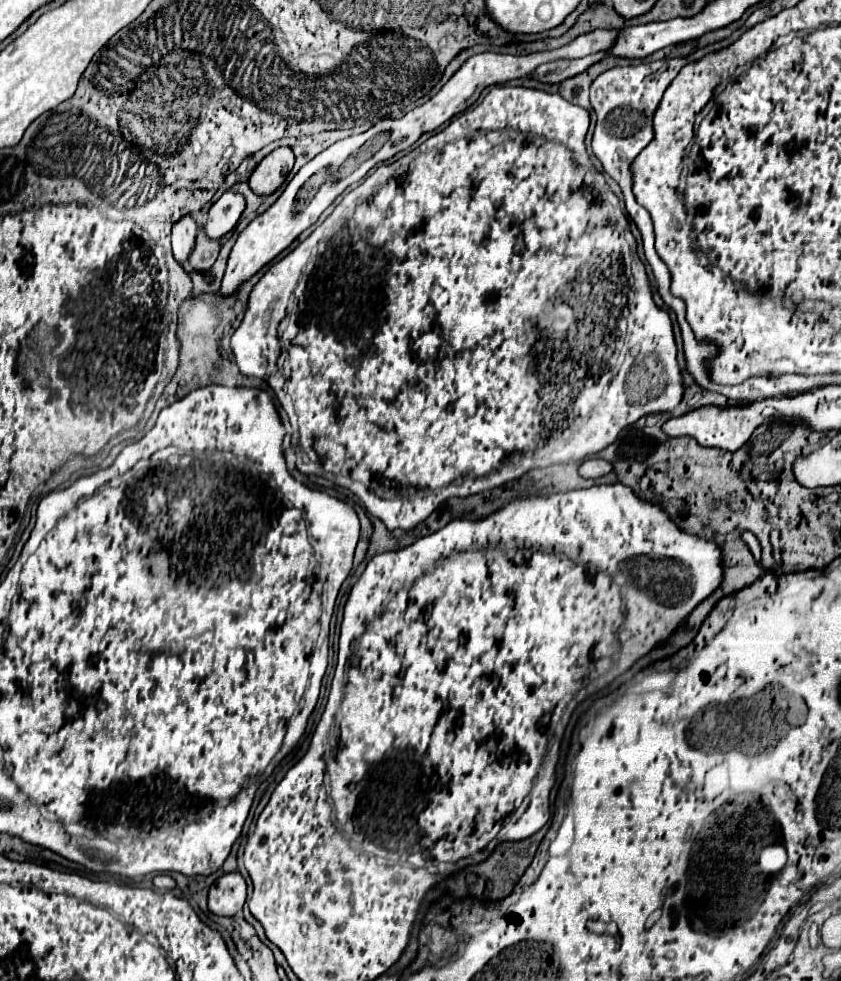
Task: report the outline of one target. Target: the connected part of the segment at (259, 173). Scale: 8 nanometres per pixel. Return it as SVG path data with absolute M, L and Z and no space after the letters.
M277 147L271 151L251 173L249 187L257 195L269 195L273 193L287 177L287 173L293 167L293 151L291 147Z

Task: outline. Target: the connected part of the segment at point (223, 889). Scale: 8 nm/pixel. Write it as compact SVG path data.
M239 871L223 873L215 887L209 889L209 911L215 915L233 917L243 909L247 897L247 883Z

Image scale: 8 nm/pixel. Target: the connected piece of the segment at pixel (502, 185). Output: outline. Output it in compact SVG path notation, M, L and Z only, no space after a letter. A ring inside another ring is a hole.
M495 85L495 86L493 86L493 87L492 87L492 88L491 88L491 90L490 90L490 91L489 91L489 93L487 93L487 95L485 95L485 99L483 99L483 101L481 101L481 103L479 103L479 105L477 105L477 107L475 107L475 109L471 109L471 111L465 111L465 113L463 113L463 115L461 115L461 117L459 117L459 119L455 119L455 121L453 121L453 123L449 123L449 125L447 125L447 127L445 127L445 129L443 129L443 131L439 131L439 133L435 133L435 135L433 135L433 137L429 137L429 139L427 139L427 141L423 141L423 143L421 143L421 145L419 145L419 147L417 147L417 149L413 149L413 151L411 151L411 153L407 153L407 155L405 155L405 157L401 157L401 159L397 159L397 161L393 161L393 163L389 163L389 165L381 165L381 167L377 167L377 169L375 169L375 171L373 171L373 173L371 173L371 175L369 175L369 177L367 177L367 179L365 179L365 181L363 181L363 183L361 183L361 185L359 185L359 187L355 187L355 189L353 189L353 191L349 191L349 193L347 193L347 195L345 195L345 197L343 197L343 201L341 201L341 203L339 203L339 205L337 205L337 207L335 207L335 211L333 211L333 212L332 212L332 213L331 213L331 215L329 215L329 217L327 217L327 219L325 219L325 221L324 221L324 222L323 222L323 223L322 223L322 224L321 224L321 225L320 225L320 226L319 226L319 227L317 227L317 229L315 229L315 231L313 231L313 233L311 233L311 235L309 235L309 237L307 237L307 239L305 239L305 241L303 241L303 243L299 243L299 245L297 245L297 247L295 247L295 249L293 249L293 251L291 251L291 253L287 253L287 255L285 255L285 257L283 257L283 259L281 259L281 261L279 261L279 263L275 263L275 265L271 265L271 267L269 267L269 269L267 269L267 273L265 273L265 275L263 275L263 277L261 277L261 279L259 279L259 283L257 283L257 285L255 285L255 287L253 287L253 289L251 289L251 293L249 293L249 303L247 303L247 311L245 311L245 317L243 317L243 321L241 321L241 325L239 325L239 327L237 327L237 329L235 329L235 333L233 333L233 337L231 337L231 349L233 349L233 355L235 355L235 361L237 361L237 365L239 365L239 369L241 369L241 373L243 373L243 375L253 375L253 377L259 377L259 379L265 379L265 381L267 381L267 383L269 383L269 385L271 385L271 389L273 389L273 391L275 391L275 393L277 393L277 397L279 397L279 403L281 403L281 405L283 405L283 407L289 407L289 395L291 395L291 399L293 399L293 405L295 405L295 413L297 413L297 425L299 425L299 447L301 447L301 451L305 451L305 455L307 455L307 457L309 457L309 459L299 459L299 457L301 457L301 453L299 453L299 447L295 447L295 453L297 453L297 463L299 463L299 467L297 467L297 468L298 468L298 470L299 470L299 469L301 469L301 471L303 471L303 473L307 473L307 475L309 475L309 473L315 473L315 475L321 475L321 477L327 477L327 479L331 479L331 481L333 481L333 483L337 483L337 485L341 485L341 487L347 487L347 489L349 489L349 491L353 491L353 493L355 493L355 495L357 495L357 497L359 497L359 499L361 499L361 501L363 501L363 505L365 505L365 509L367 509L367 511L369 511L369 513L371 513L371 515L375 515L375 517L379 517L379 519L381 519L381 521L383 521L383 523L385 523L385 525L387 525L387 529L389 529L389 531L393 531L393 529L403 529L403 531L411 531L411 529L413 529L413 527L415 527L415 525L417 525L417 523L421 523L421 521L423 521L423 519L427 519L427 517L429 517L429 515L431 515L431 513L433 513L433 511L435 511L435 509L437 509L437 507L439 507L439 505L441 505L441 503L443 503L443 501L445 501L445 499L451 499L451 497L469 497L469 495L475 495L475 493L483 493L483 491L491 491L491 489L497 489L497 487L503 487L503 485L505 485L505 483L509 483L509 481L517 481L517 479L521 479L521 477L523 477L523 475L525 475L525 473L527 473L527 471L531 471L531 469L537 469L537 467L549 467L549 465L553 465L553 463L579 463L579 461L581 461L581 459L583 459L583 457L587 457L587 455L595 455L595 453L599 453L599 451L603 451L603 449L605 449L605 447L607 447L607 445L611 445L611 443L613 443L613 441L615 441L615 439L617 439L617 435L619 435L619 433L621 433L621 431L623 431L623 429L625 429L625 427L629 427L629 425L633 425L633 423L635 423L635 421L637 421L637 419L641 419L641 417L645 417L645 415L649 415L649 413L663 413L663 411L673 411L673 409L675 409L675 407L677 407L677 405L679 405L679 401L681 401L681 395L683 395L683 385L681 385L681 377L679 377L679 365L677 365L677 359L675 359L675 357L677 357L677 347L675 347L675 337L673 337L673 329L671 329L671 319L669 319L669 315L667 315L667 311L661 311L661 309L659 309L659 307L657 307L657 305L655 305L655 303L653 303L653 297L651 297L651 287L649 287L649 281L647 281L647 275L645 275L645 267L643 267L643 263L641 263L641 259L639 259L639 257L637 257L637 253L635 253L635 237L633 237L633 235L631 235L631 231L629 231L629 227L627 227L627 223L629 223L629 221L627 221L627 215L625 215L625 213L623 213L623 211L621 211L621 207L619 207L619 199L617 199L617 197L615 197L615 193L613 193L613 191L611 191L611 187L609 187L609 185L607 185L607 183L605 183L605 179L603 179L603 175L601 175L601 173L599 173L599 171L597 171L597 169L595 169L595 167L593 167L593 163L591 163L591 159L589 159L589 155L587 155L587 149L585 149L585 135L587 135L587 129L589 129L589 113L587 113L587 111L585 111L585 109L583 109L583 107L579 107L579 105L573 105L573 103L569 103L569 101L565 101L565 99L563 99L563 97L561 97L561 95L559 95L559 93L547 93L547 91L541 91L541 89L527 89L527 87L515 87L515 86L508 86L508 85L506 85L506 86L496 86L496 85ZM409 159L411 159L411 161L413 161L413 159L421 159L421 161L423 161L423 165L421 165L421 163L419 163L419 165L417 165L417 163L409 163ZM341 279L345 279L345 285L343 285L343 287L341 287L341 285L339 285L339 281L341 281ZM331 287L339 287L339 289L341 289L341 293L339 293L339 301L337 301L337 317L333 317L333 315L331 315L331 313L333 313L333 309L331 309ZM291 293L293 293L293 309L291 309L291 315L289 315L289 327L287 327L287 329L285 329L285 331L283 331L283 335L281 335L281 339L279 339L279 333L277 333L277 327L279 327L279 323L281 323L281 321L283 321L283 317L285 317L285 309L287 309L287 301L289 301L289 297L291 297ZM281 347L283 347L283 349L285 349L285 353L287 353L287 355L289 355L289 367L291 367L291 375L289 375L289 383L287 383L287 387L285 387L285 377L283 377L283 373L281 373L281 371L279 371L279 369L277 369L277 359L279 359L279 353L281 353Z

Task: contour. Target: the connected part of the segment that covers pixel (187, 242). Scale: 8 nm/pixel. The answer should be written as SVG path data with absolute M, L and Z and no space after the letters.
M183 215L171 229L171 243L173 243L173 255L179 263L183 263L195 243L197 235L197 223L191 215Z

